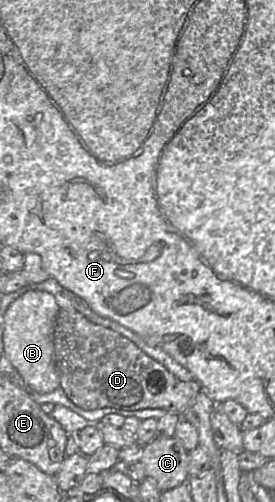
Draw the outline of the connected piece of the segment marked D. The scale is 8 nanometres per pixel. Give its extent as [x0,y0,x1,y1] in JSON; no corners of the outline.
[54,308,203,416]

